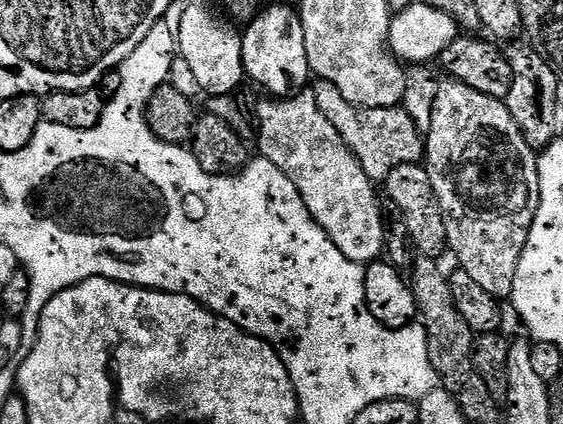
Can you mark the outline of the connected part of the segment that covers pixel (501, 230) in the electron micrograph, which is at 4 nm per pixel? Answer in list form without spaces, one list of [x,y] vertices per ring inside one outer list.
[[[453,77],[439,81],[439,96],[435,96],[435,112],[431,116],[431,128],[424,135],[425,157],[423,165],[429,173],[431,188],[439,200],[439,208],[445,217],[445,241],[450,251],[457,253],[456,265],[467,276],[483,284],[499,300],[513,297],[515,272],[525,251],[531,232],[531,224],[539,208],[538,151],[523,136],[519,124],[500,98],[492,98],[483,92],[475,92]]]

